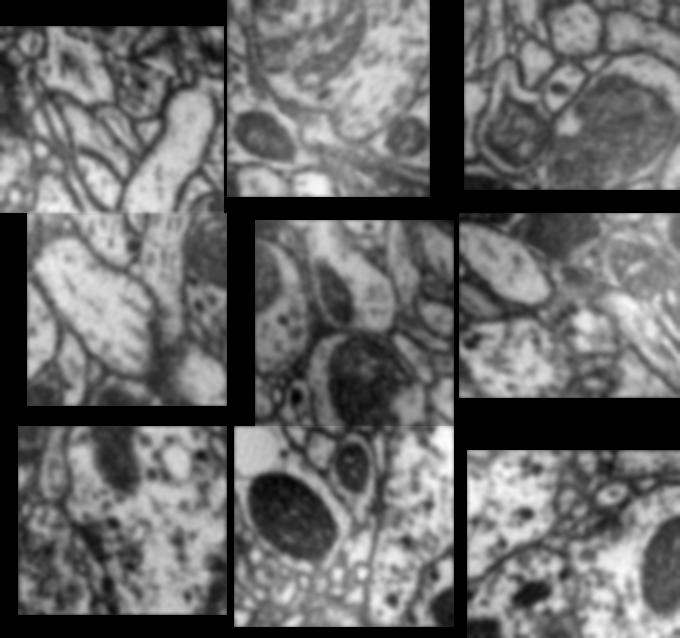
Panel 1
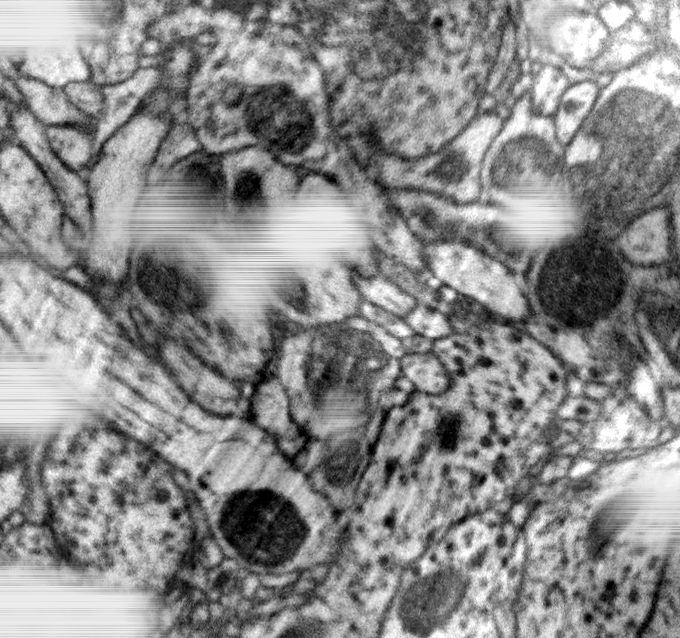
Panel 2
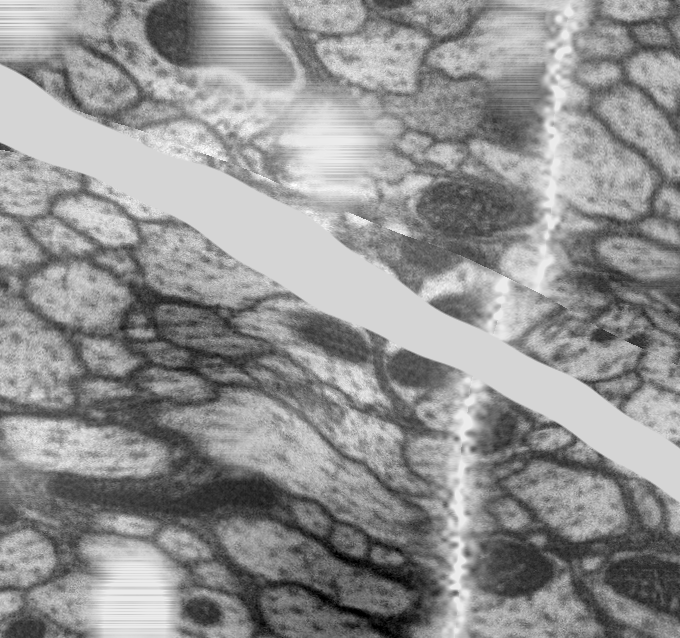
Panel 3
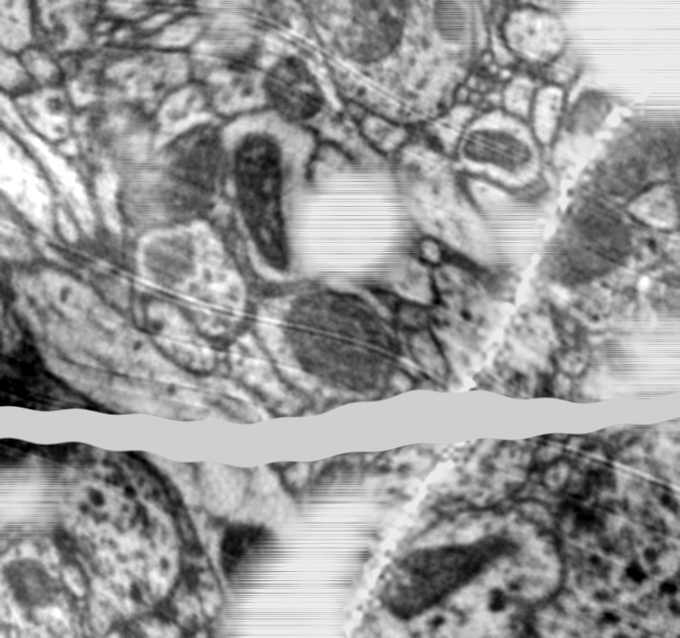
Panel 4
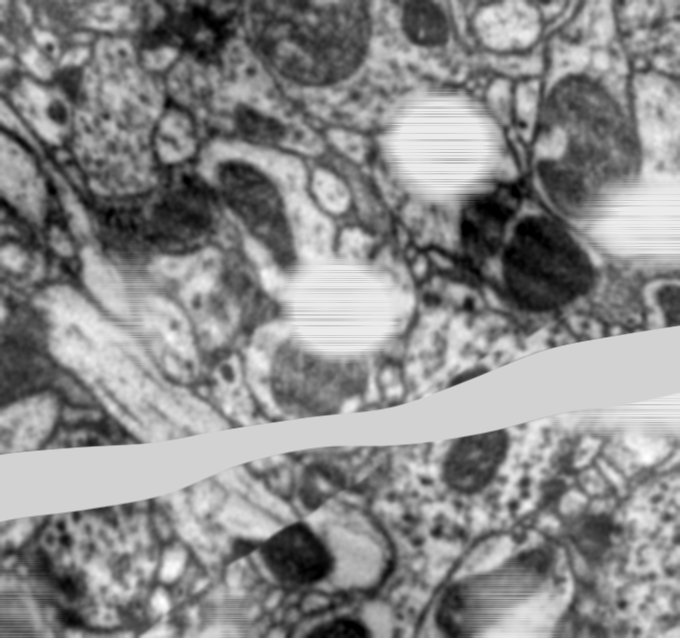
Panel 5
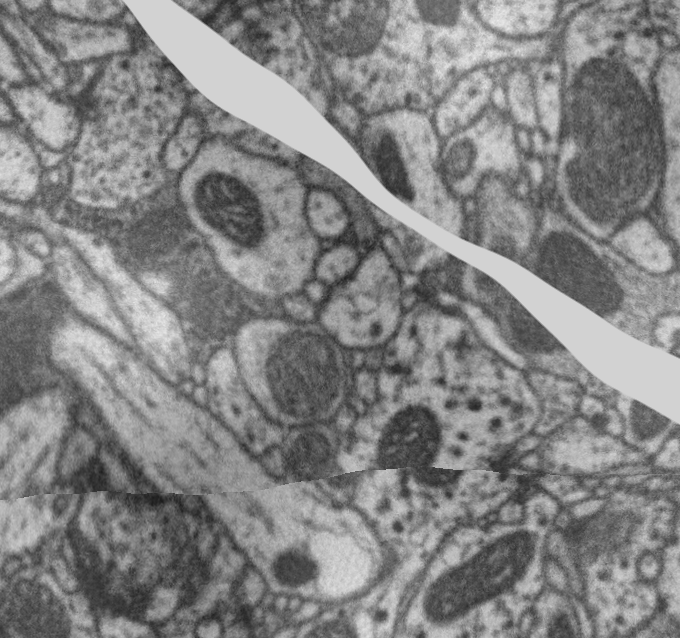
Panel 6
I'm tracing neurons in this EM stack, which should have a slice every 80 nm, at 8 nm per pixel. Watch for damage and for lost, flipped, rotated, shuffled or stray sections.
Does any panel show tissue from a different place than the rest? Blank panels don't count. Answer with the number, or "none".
3

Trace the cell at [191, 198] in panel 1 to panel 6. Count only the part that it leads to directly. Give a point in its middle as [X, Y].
[180, 150]

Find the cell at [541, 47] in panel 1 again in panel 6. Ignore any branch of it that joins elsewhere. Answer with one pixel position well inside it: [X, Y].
[519, 85]

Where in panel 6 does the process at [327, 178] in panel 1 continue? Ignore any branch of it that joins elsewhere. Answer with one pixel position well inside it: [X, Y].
[329, 217]

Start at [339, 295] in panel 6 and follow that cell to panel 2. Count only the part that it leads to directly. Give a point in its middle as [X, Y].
[429, 324]

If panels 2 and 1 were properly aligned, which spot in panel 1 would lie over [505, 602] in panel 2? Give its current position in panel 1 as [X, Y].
[562, 637]

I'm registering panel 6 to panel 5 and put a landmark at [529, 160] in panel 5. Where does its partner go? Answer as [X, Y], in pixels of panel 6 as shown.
[550, 163]

